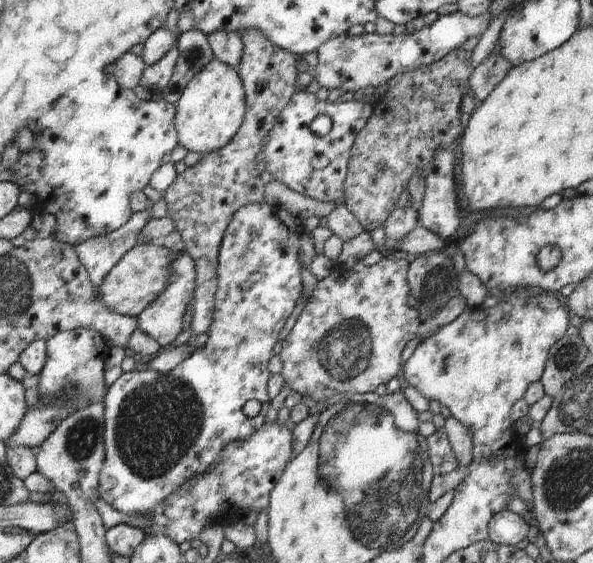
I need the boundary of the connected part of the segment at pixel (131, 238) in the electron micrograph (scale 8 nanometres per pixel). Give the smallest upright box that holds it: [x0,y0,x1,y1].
[72,210,150,287]

